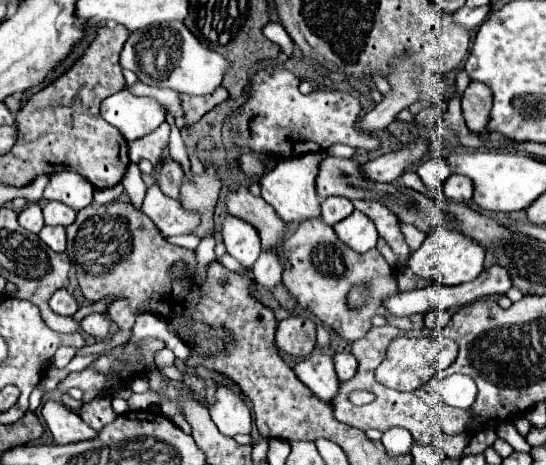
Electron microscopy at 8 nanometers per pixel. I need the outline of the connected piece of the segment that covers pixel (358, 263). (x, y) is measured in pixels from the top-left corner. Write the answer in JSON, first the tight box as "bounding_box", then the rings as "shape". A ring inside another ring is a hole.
{"bounding_box":[283,217,423,341],"shape":[[[313,217],[313,221],[303,221],[295,233],[291,233],[283,241],[283,287],[287,293],[303,307],[309,309],[325,327],[333,329],[347,341],[357,341],[367,335],[371,329],[371,319],[376,313],[383,313],[383,317],[403,329],[421,329],[423,327],[423,315],[413,317],[393,317],[391,313],[385,313],[383,301],[389,297],[389,293],[397,293],[397,277],[393,275],[393,269],[387,265],[383,255],[377,249],[371,249],[367,253],[355,253],[351,247],[339,241],[333,227],[325,225],[319,217]],[[373,283],[373,297],[361,305],[361,309],[349,309],[349,301],[345,297],[349,295],[349,289],[353,285],[369,285]]]}

